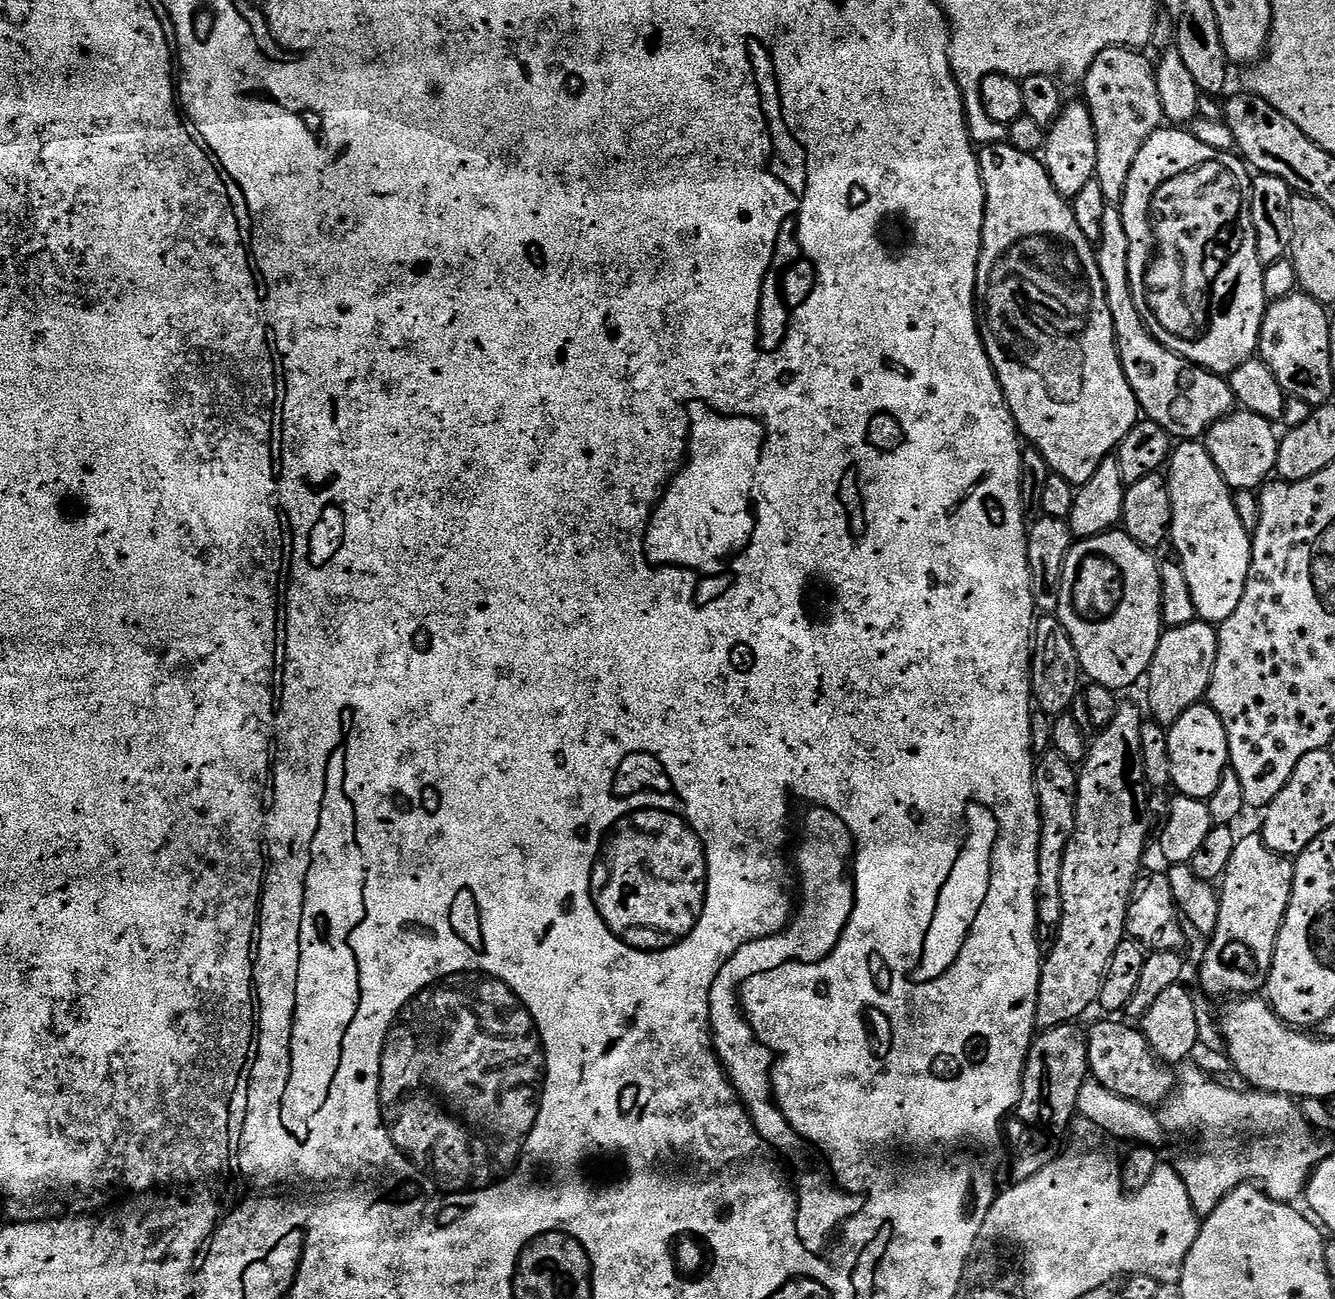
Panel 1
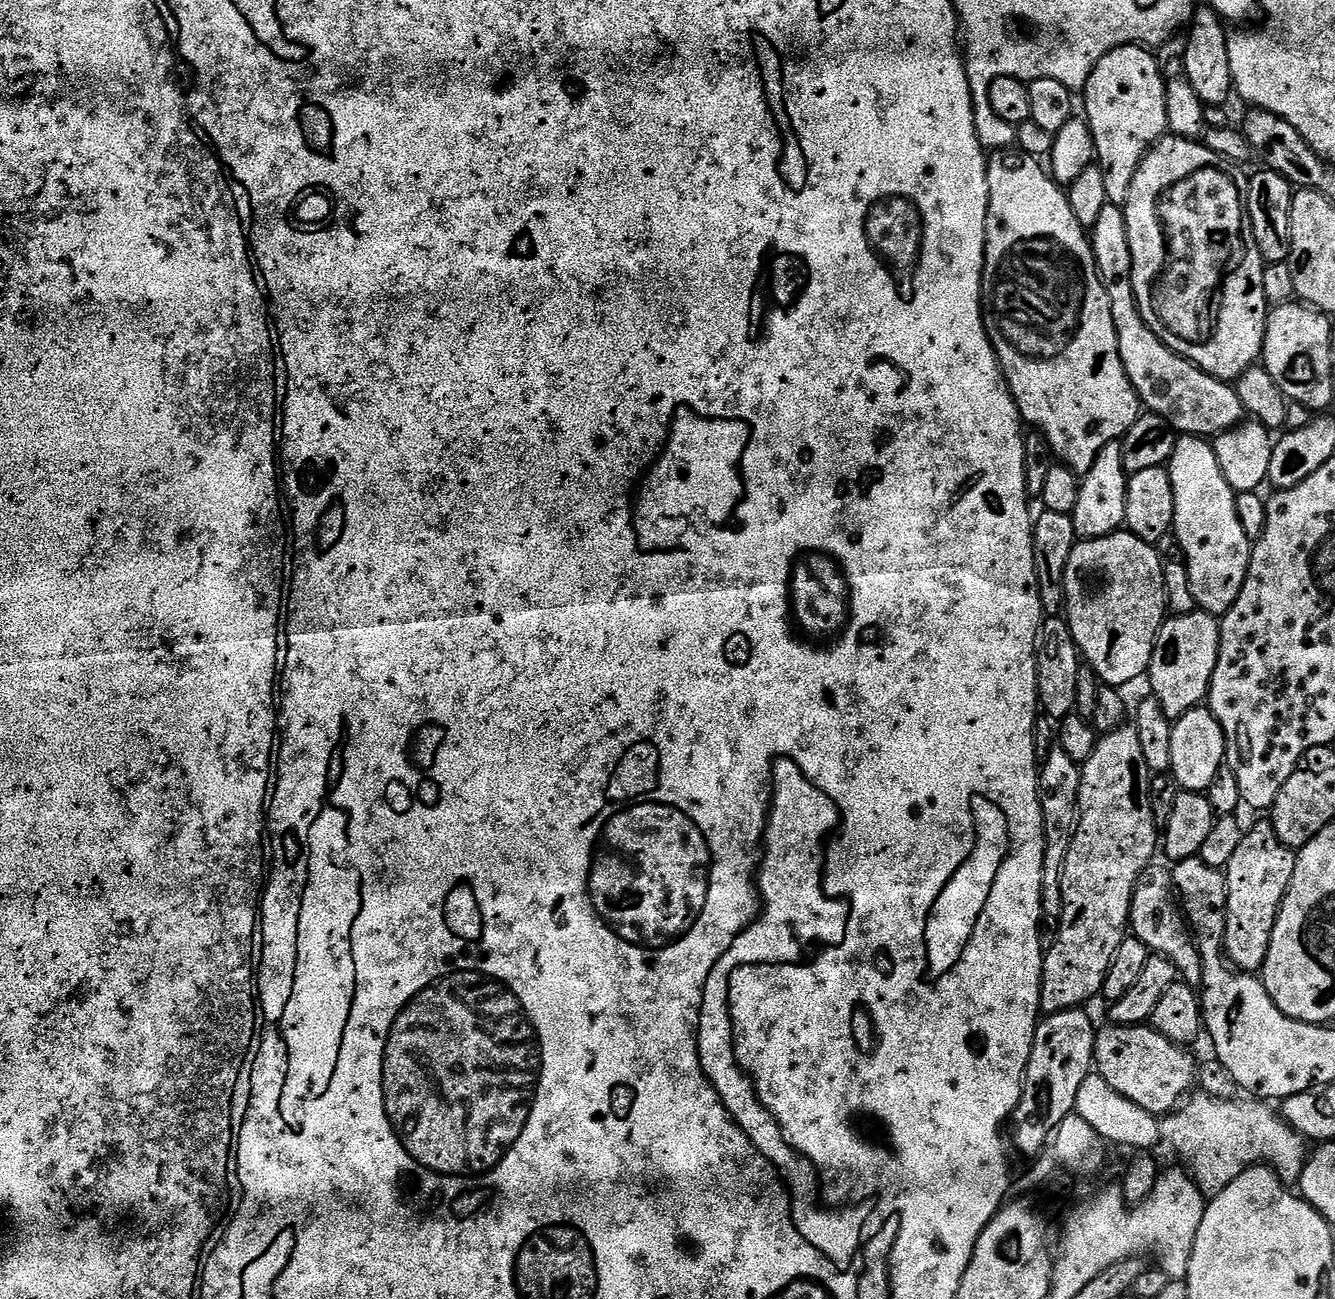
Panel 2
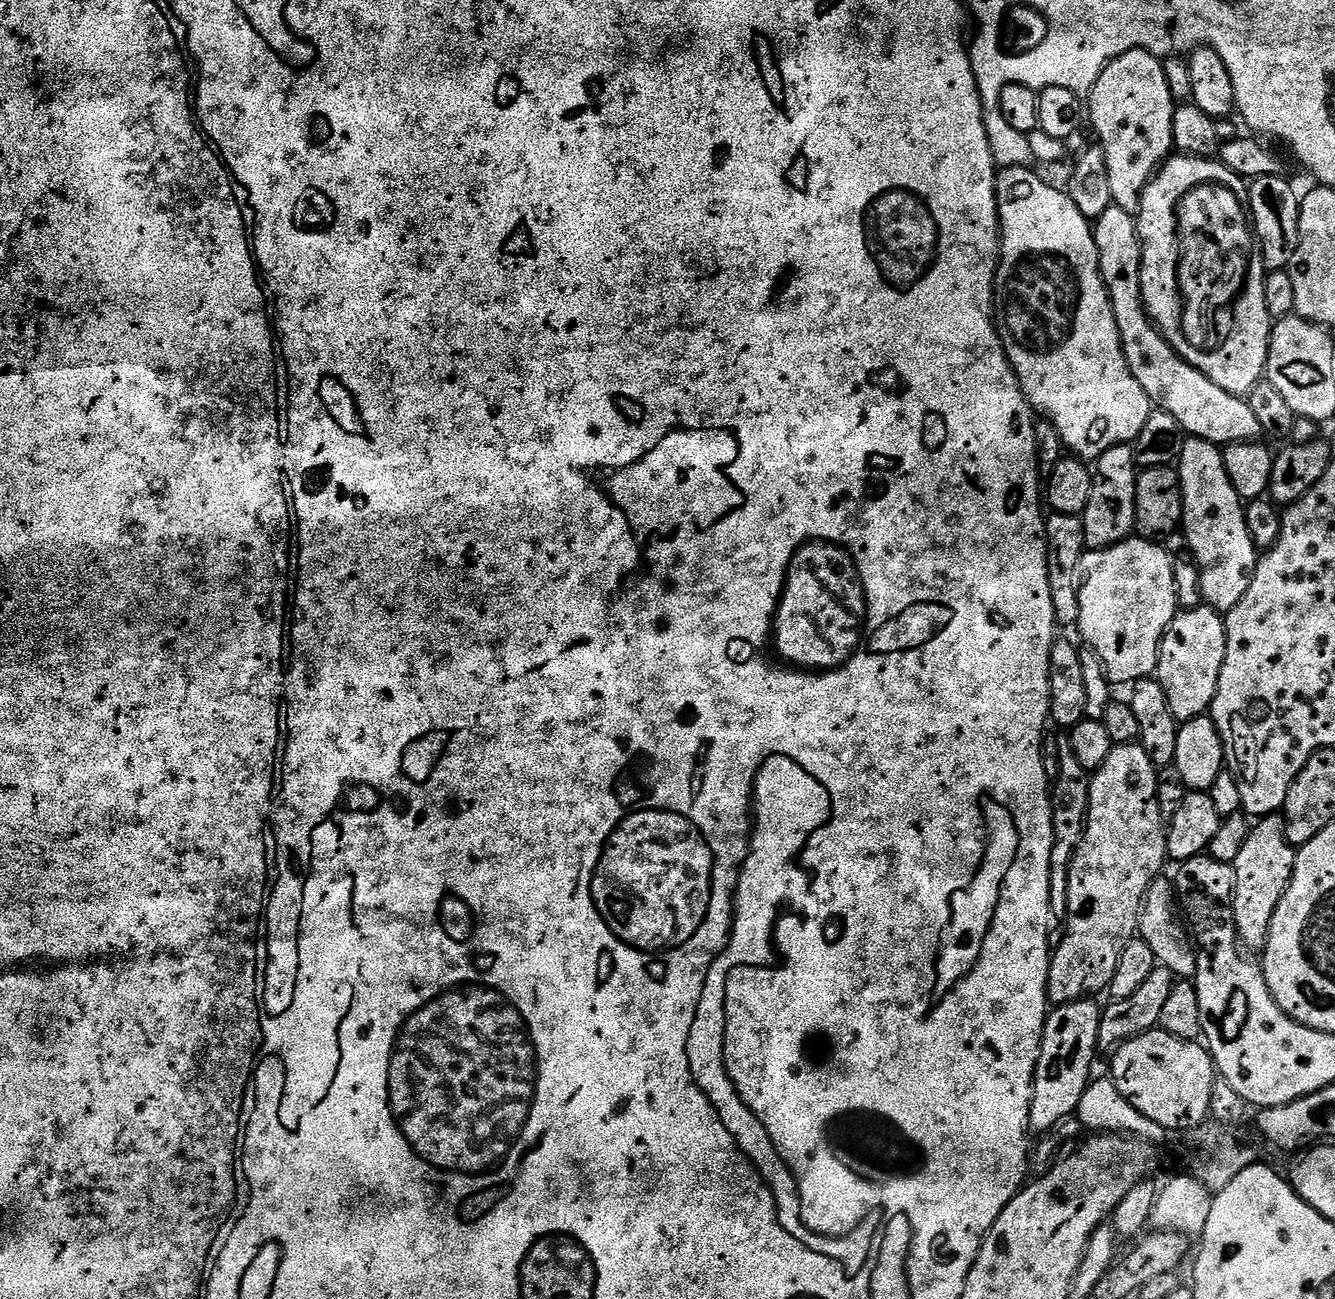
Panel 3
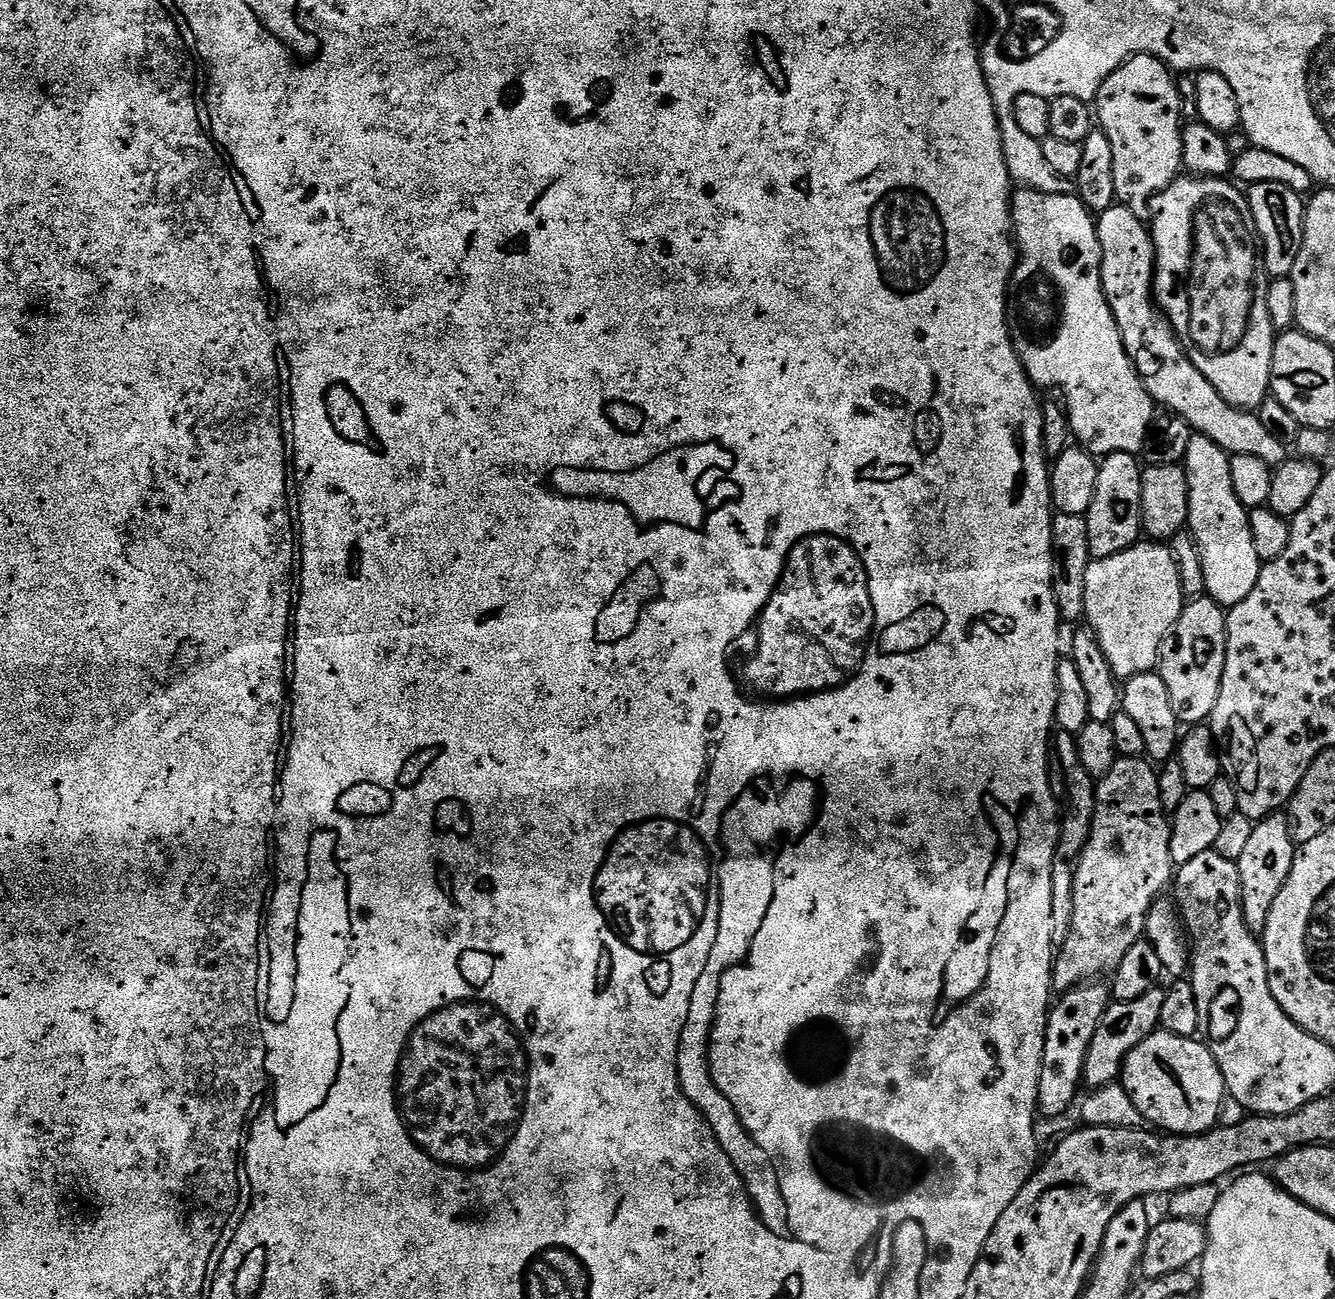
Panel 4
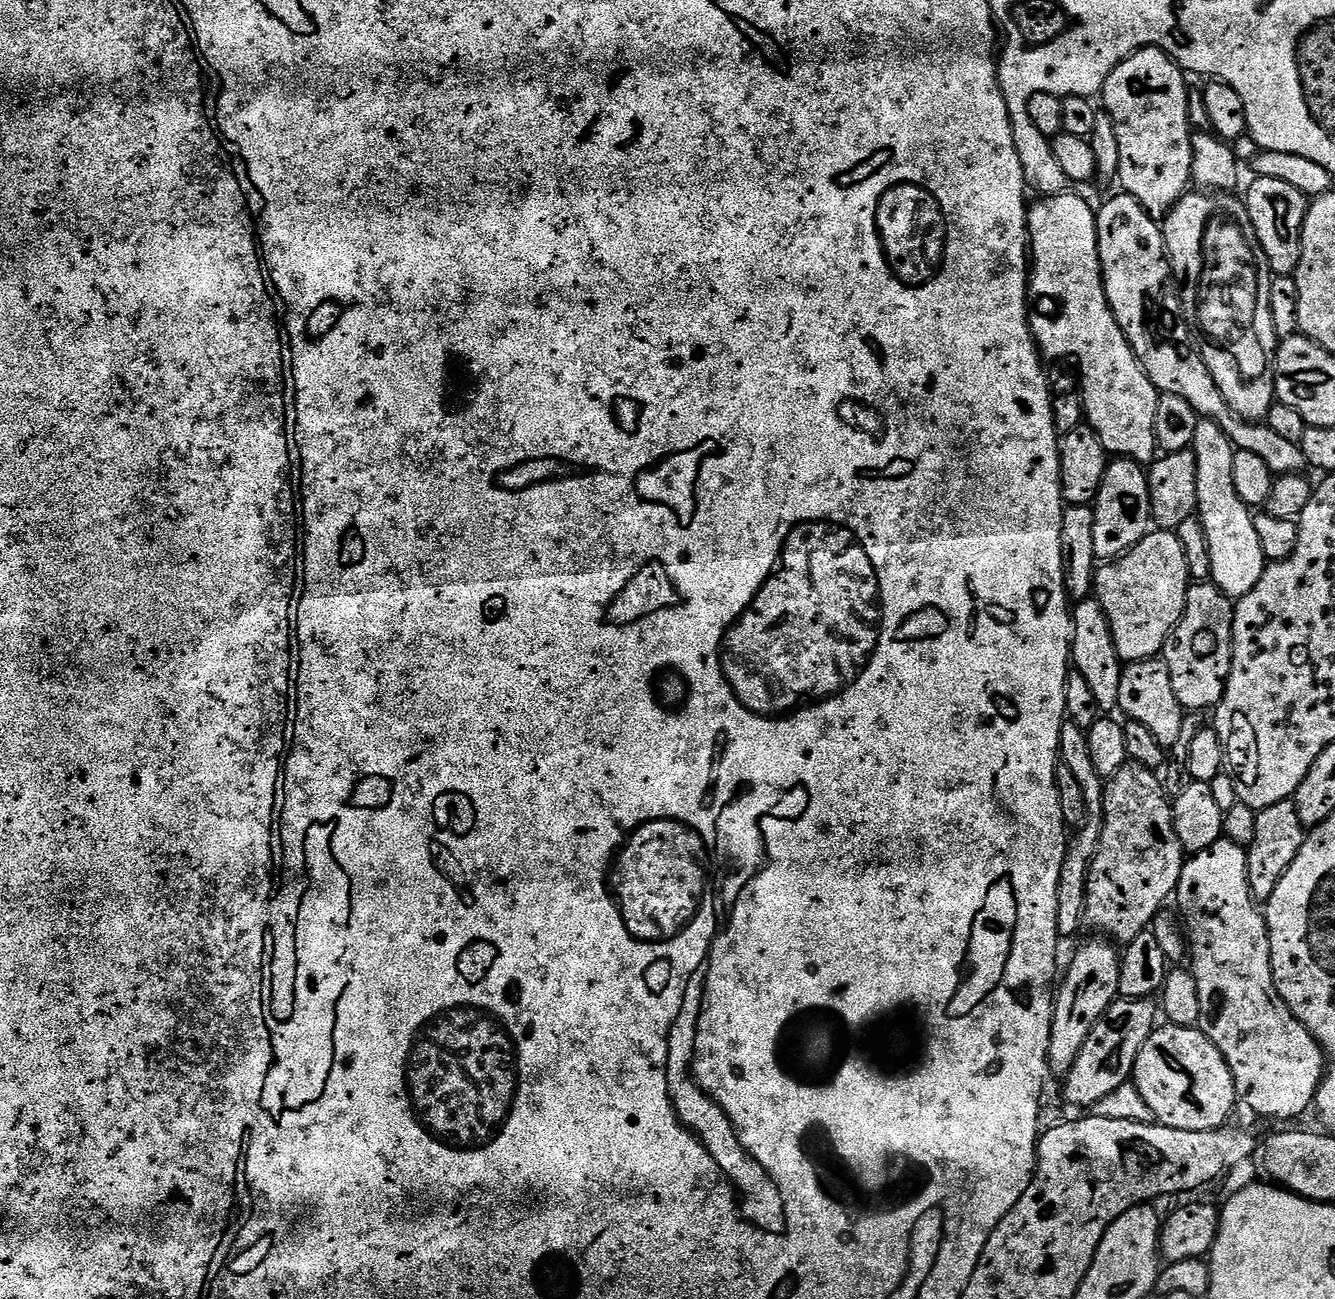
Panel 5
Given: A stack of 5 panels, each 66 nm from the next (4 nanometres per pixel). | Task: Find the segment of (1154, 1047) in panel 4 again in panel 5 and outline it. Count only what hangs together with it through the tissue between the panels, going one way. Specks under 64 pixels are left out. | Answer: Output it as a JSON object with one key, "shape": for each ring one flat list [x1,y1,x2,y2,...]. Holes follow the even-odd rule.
{"shape":[[1168,1024,1153,1030,1146,1046,1138,1050,1131,1083,1136,1085,1138,1094,1142,1094,1142,1102,1150,1106,1153,1121,1174,1130,1214,1130,1225,1127,1231,1121,1228,1119,1231,1118,1236,1104,1238,1108,1238,1097,1230,1066,1226,1058,1222,1058,1214,1042,1210,1042,1208,1035,1201,1032,1199,1027,1180,1028,1176,1024]]}

